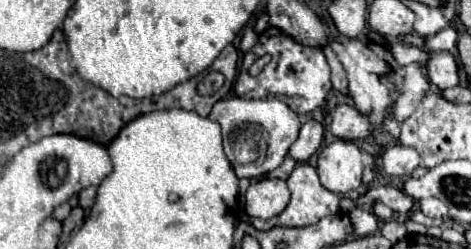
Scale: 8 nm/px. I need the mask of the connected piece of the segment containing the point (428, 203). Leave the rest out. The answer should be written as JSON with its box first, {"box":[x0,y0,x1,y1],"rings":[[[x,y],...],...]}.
{"box":[418,198,448,220],"rings":[[[424,198],[418,202],[418,206],[430,218],[442,218],[442,220],[448,218],[448,208],[438,198]]]}

